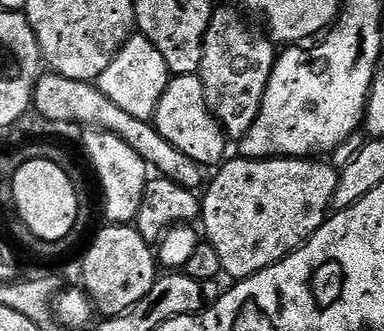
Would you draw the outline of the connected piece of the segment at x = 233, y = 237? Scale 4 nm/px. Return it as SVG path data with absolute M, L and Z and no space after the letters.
M278 157L275 159L231 159L225 160L223 164L215 170L216 178L207 182L206 188L202 193L202 222L204 221L204 233L208 236L208 241L212 244L212 249L216 252L216 261L232 276L236 281L244 281L247 277L253 277L258 271L270 267L274 263L281 261L283 257L288 257L300 248L309 237L313 237L321 225L324 224L330 213L332 196L338 187L340 174L337 166L327 165L324 159L301 159L299 157Z

